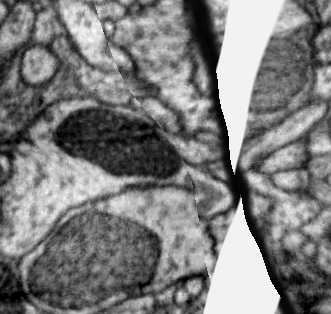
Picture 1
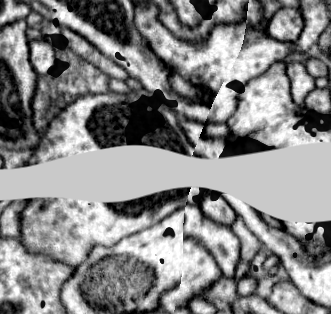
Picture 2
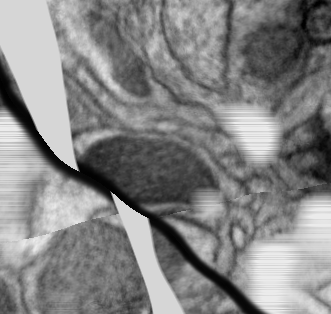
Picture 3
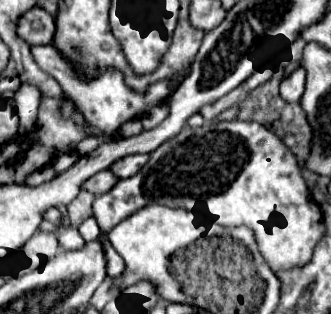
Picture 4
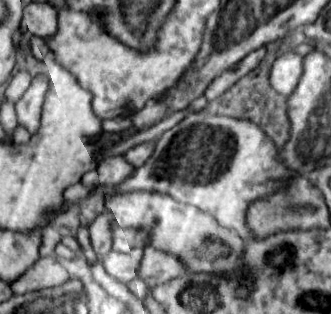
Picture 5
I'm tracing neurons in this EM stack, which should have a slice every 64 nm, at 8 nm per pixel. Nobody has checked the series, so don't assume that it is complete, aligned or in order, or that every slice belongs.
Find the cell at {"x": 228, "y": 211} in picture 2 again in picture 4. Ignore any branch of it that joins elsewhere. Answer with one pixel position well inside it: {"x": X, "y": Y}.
{"x": 104, "y": 181}

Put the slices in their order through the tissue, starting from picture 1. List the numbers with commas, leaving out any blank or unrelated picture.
1, 3, 4, 2, 5

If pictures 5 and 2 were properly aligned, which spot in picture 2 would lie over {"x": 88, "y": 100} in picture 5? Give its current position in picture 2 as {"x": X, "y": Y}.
{"x": 234, "y": 100}

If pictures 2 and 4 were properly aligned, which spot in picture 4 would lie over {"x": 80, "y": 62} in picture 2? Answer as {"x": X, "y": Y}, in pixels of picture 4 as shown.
{"x": 253, "y": 95}

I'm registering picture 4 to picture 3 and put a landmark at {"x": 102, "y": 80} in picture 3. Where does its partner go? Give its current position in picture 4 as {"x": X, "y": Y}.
{"x": 245, "y": 75}

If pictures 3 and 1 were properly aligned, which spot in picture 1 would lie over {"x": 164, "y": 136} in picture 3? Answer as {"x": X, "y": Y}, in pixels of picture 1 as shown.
{"x": 135, "y": 112}

